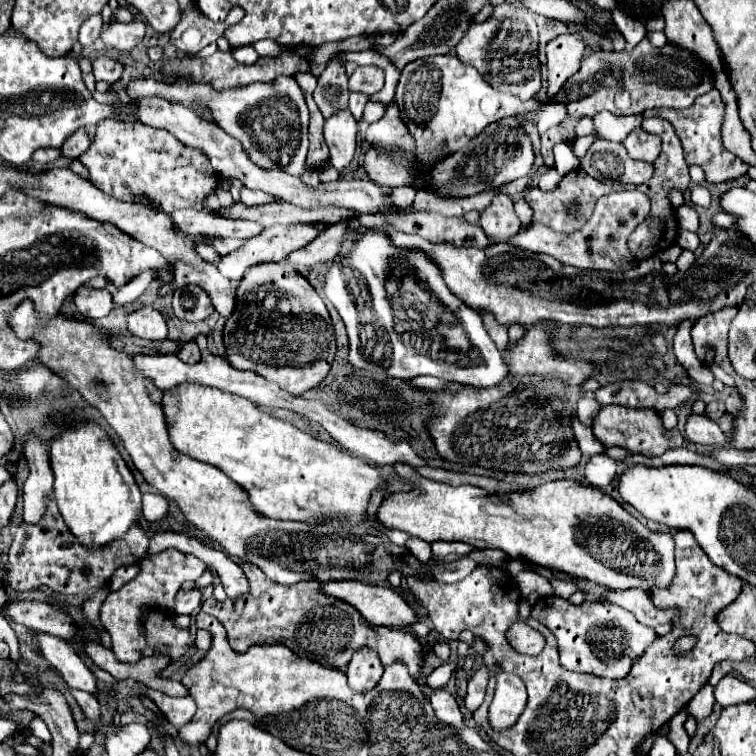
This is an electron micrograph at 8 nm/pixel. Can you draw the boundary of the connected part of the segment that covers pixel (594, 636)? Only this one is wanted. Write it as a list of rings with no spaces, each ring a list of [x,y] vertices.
[[[542,596],[532,608],[532,618],[540,620],[556,636],[560,664],[566,670],[592,672],[604,678],[624,678],[632,662],[640,658],[656,638],[654,630],[642,626],[634,614],[608,602],[582,602],[582,606],[574,606],[560,596]]]

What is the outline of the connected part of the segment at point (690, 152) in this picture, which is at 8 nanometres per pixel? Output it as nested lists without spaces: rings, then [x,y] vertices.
[[[710,90],[702,96],[696,98],[694,106],[690,106],[688,110],[662,110],[662,108],[654,108],[656,110],[656,116],[660,118],[666,118],[670,120],[670,124],[674,126],[678,138],[682,140],[682,146],[684,146],[684,158],[686,158],[686,164],[688,166],[700,166],[706,174],[706,182],[708,184],[722,184],[722,182],[728,182],[728,180],[736,180],[740,176],[744,176],[748,172],[748,164],[738,158],[736,154],[728,152],[724,146],[722,146],[722,136],[720,136],[720,130],[722,130],[722,122],[724,122],[724,100],[720,96],[718,90]]]

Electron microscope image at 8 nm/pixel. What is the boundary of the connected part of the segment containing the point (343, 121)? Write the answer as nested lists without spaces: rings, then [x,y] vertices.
[[[338,110],[324,124],[324,138],[330,148],[332,166],[348,166],[356,152],[358,122],[350,110]]]

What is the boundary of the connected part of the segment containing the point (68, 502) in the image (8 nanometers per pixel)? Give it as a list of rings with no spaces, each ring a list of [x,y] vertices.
[[[78,422],[66,428],[66,432],[52,442],[50,464],[56,478],[54,500],[66,526],[84,548],[100,550],[124,538],[130,528],[140,524],[142,494],[116,446],[96,422]]]

